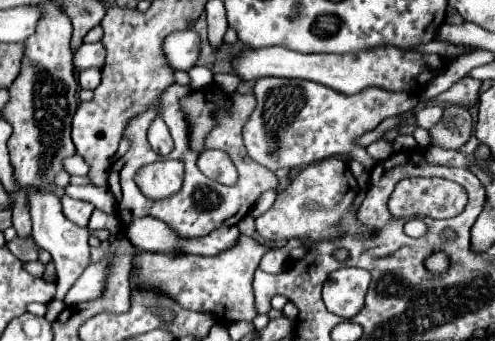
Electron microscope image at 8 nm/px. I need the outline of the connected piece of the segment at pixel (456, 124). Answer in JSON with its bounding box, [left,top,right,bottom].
[429,105,473,149]

